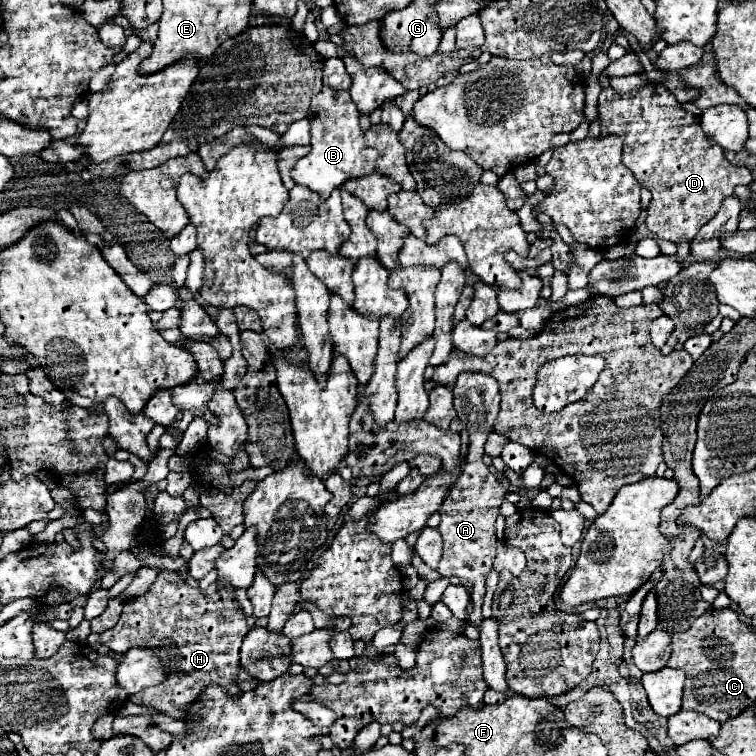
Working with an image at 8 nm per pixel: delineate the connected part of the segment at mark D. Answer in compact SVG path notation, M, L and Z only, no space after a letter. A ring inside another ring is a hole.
M662 85L626 95L614 93L610 87L602 89L598 111L602 119L600 133L622 137L622 163L630 167L636 181L652 193L646 227L656 233L658 239L680 243L680 239L686 237L690 243L700 227L718 213L722 201L734 195L736 185L752 183L752 173L746 167L730 165L724 151L712 145L706 133L702 133L698 117L682 111L674 95Z

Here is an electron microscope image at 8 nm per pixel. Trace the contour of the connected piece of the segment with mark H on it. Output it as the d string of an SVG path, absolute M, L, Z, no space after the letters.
M160 569L158 579L150 587L148 593L140 597L130 597L124 601L124 611L118 619L118 623L112 629L106 629L100 633L100 645L106 645L114 653L124 654L133 647L150 647L158 659L164 659L164 671L166 671L166 681L160 683L158 687L144 689L142 693L130 695L128 701L132 703L142 703L142 705L154 705L156 709L162 709L166 715L174 719L182 719L182 709L194 701L202 689L208 683L218 683L224 689L230 691L240 691L236 685L236 671L238 671L238 661L240 661L240 645L244 635L250 631L246 625L244 613L240 605L234 599L234 589L232 587L218 587L218 583L212 583L208 589L192 589L180 575L180 571L168 571Z

